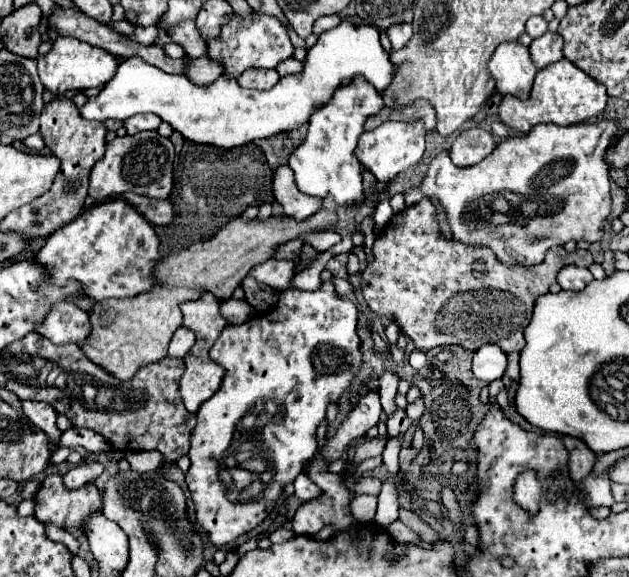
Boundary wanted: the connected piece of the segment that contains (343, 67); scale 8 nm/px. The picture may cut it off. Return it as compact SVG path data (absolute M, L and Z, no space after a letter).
M343 20L339 26L319 34L317 44L313 48L307 50L307 56L303 60L303 70L299 74L291 74L291 76L283 76L271 90L247 90L237 86L235 78L225 78L225 74L221 74L215 82L207 84L207 86L199 86L195 82L191 82L185 74L167 74L147 62L143 62L141 58L127 58L117 66L117 74L109 80L109 86L105 86L97 96L89 98L89 102L81 108L81 116L87 120L127 120L135 114L141 112L153 112L157 116L161 116L163 122L169 122L173 126L173 130L181 132L187 140L197 142L197 144L213 144L219 148L235 148L235 146L243 146L253 142L255 138L269 138L287 130L295 130L301 128L303 124L307 124L307 120L311 118L311 114L315 114L317 110L321 110L335 94L335 90L345 82L351 80L355 76L363 76L367 82L373 82L373 86L383 92L393 74L395 74L395 66L389 58L389 52L381 46L379 42L379 30L373 26L355 26L349 20Z

